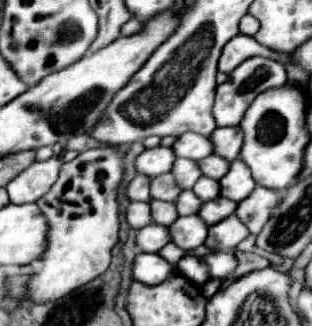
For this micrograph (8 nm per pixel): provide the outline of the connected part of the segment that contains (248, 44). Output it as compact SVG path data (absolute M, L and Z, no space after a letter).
M237 34L235 38L231 38L225 44L223 54L219 58L219 70L225 72L225 74L231 74L233 68L237 68L241 62L245 62L245 58L253 58L253 56L269 56L269 58L277 58L281 62L289 62L289 56L271 52L269 48L257 44L253 36Z

